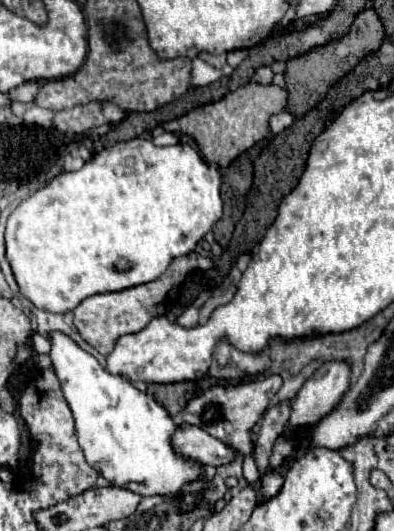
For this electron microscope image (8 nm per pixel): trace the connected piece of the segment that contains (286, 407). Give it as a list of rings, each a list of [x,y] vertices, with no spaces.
[[[285,401],[281,405],[271,407],[265,417],[263,417],[263,427],[259,431],[259,439],[255,445],[255,465],[259,469],[259,475],[265,475],[269,471],[269,457],[271,457],[271,447],[275,443],[275,439],[281,435],[283,427],[287,425],[291,413],[291,401]]]

